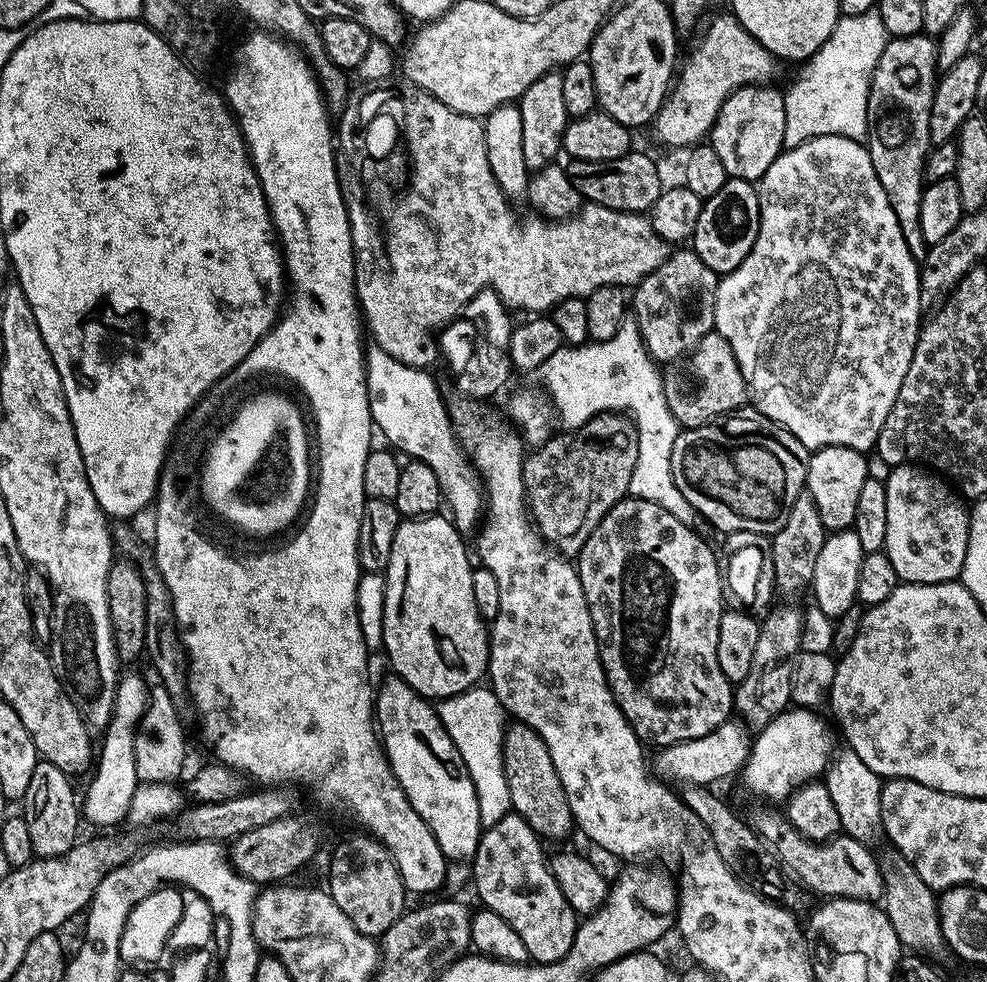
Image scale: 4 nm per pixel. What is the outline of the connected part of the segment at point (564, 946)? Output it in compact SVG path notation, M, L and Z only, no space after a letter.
M509 810L494 826L481 831L478 850L470 867L476 892L480 895L479 903L514 926L514 934L522 938L535 963L553 964L570 950L578 917L566 902L562 890L558 890L549 857L544 857L543 846L542 837L533 830L530 822Z

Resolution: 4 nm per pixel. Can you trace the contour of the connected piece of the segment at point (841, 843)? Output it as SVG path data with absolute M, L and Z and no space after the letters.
M775 807L756 808L750 817L750 825L765 845L776 851L781 865L809 892L820 896L840 896L845 901L867 900L876 902L883 897L884 883L882 870L875 851L867 844L846 835L838 835L827 842L808 840L799 830L792 827L783 811L775 812Z

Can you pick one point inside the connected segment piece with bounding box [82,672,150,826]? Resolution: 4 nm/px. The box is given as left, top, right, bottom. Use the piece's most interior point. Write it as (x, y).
(108, 800)

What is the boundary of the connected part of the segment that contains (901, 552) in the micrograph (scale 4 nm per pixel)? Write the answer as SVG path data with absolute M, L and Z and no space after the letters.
M903 464L891 469L887 475L882 484L886 494L886 502L882 506L884 540L888 543L886 555L890 562L894 562L894 570L898 570L901 581L910 584L955 581L964 561L969 509L943 479L923 467Z

